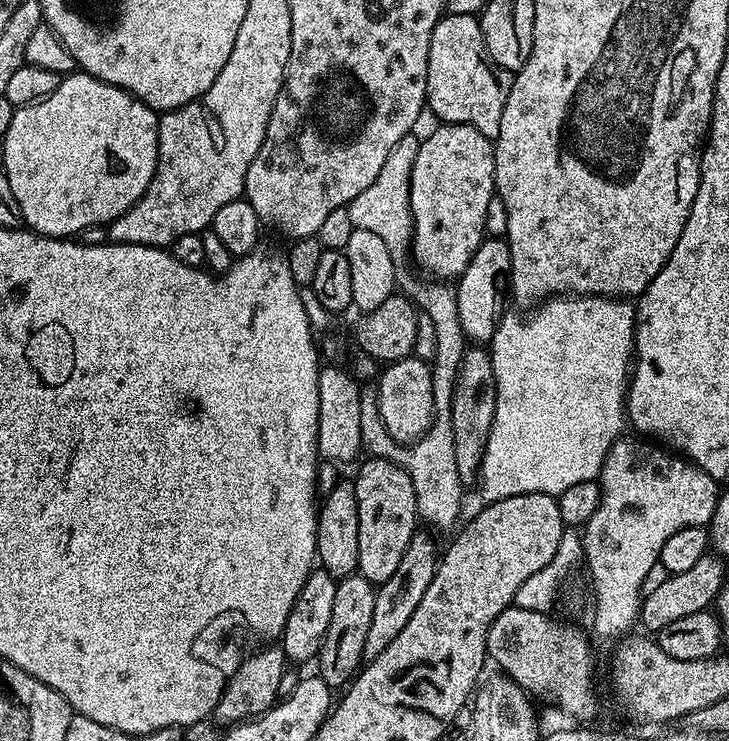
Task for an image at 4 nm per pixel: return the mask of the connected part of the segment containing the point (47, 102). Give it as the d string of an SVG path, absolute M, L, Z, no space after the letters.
M75 71L61 79L58 90L54 90L54 94L50 94L45 100L39 100L37 104L28 104L25 108L17 108L14 118L10 122L10 130L6 130L6 134L2 137L2 144L4 144L4 164L2 164L2 171L8 175L10 178L10 187L14 190L14 198L18 198L18 206L22 210L22 218L24 219L24 224L27 225L29 229L33 232L39 232L42 236L55 236L57 238L72 238L75 237L80 232L86 230L87 227L98 227L100 225L109 225L112 221L117 220L118 217L124 215L124 213L129 212L131 208L136 205L138 198L143 192L150 186L150 182L156 179L156 159L158 158L158 126L160 121L158 119L157 113L148 104L144 104L136 96L132 96L126 90L122 90L118 86L113 84L107 84L102 82L98 78L94 78L89 72Z

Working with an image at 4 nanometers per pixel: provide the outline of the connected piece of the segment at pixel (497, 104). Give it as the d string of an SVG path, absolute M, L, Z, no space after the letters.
M448 12L440 17L434 26L430 38L430 54L428 55L428 95L427 107L437 116L437 121L445 124L465 124L474 126L486 139L495 141L498 130L502 126L502 110L506 110L506 98L510 98L510 86L513 73L502 66L498 66L489 56L480 21L473 14L458 14Z

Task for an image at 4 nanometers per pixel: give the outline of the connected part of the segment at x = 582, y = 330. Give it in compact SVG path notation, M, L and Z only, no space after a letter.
M577 296L575 298L549 298L535 309L536 312L529 320L523 320L516 312L505 311L499 317L496 333L492 335L490 341L490 351L492 354L492 365L494 366L494 374L496 375L496 405L494 406L494 422L490 426L490 438L486 442L486 450L484 457L480 463L480 474L478 477L478 489L485 497L485 501L491 502L501 500L502 498L514 498L518 494L550 494L559 497L566 490L570 490L570 486L574 486L577 482L586 482L587 480L596 480L602 470L602 462L606 458L606 454L610 450L610 446L615 440L621 439L623 428L626 428L626 397L628 394L628 381L630 379L630 365L634 360L634 333L636 330L636 310L635 307L627 299L613 298L611 296Z

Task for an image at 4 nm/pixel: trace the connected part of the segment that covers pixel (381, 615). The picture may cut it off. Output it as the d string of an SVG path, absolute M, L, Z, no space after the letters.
M418 530L412 536L410 544L406 546L406 551L402 554L397 570L377 589L372 621L368 627L366 642L364 642L363 657L365 659L377 657L390 646L390 643L394 642L394 638L398 636L402 627L406 626L411 614L414 614L414 610L426 594L427 587L433 581L440 554L438 548L436 552L431 536L424 531L426 530Z

